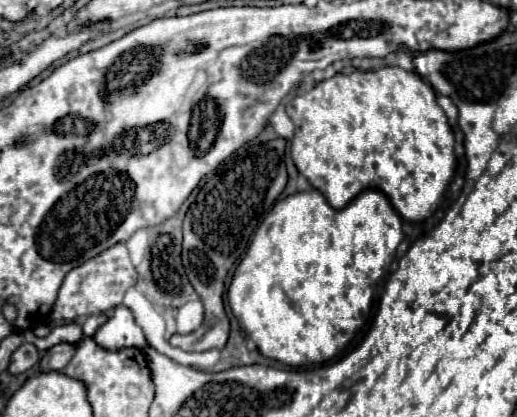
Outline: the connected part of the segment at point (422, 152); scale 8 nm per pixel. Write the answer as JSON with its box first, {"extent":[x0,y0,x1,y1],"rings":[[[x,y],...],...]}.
{"extent":[285,66,457,222],"rings":[[[393,66],[379,72],[357,70],[349,76],[335,74],[319,82],[313,90],[289,100],[285,108],[295,124],[295,136],[291,140],[293,162],[335,210],[345,208],[363,190],[379,190],[403,220],[423,222],[433,214],[433,208],[439,208],[447,200],[445,192],[457,170],[455,134],[435,100],[435,90],[419,74]]]}

